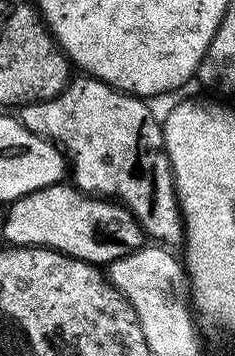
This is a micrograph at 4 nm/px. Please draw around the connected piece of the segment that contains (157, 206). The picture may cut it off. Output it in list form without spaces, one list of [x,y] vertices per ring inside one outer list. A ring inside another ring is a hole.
[[[85,74],[71,79],[70,83],[66,85],[66,89],[60,93],[56,98],[48,98],[47,100],[37,100],[31,104],[23,104],[20,108],[20,119],[22,125],[28,130],[32,130],[32,134],[42,136],[48,141],[58,145],[62,149],[69,167],[72,169],[72,176],[74,172],[74,180],[72,179],[73,187],[81,188],[83,192],[92,195],[100,196],[108,200],[116,200],[119,204],[123,204],[125,208],[138,219],[138,225],[142,227],[143,233],[147,237],[150,236],[151,241],[157,242],[162,246],[181,245],[184,240],[184,229],[182,226],[182,208],[178,205],[178,195],[174,192],[174,175],[170,169],[170,159],[166,153],[166,143],[162,137],[162,126],[159,117],[154,117],[154,112],[149,108],[145,99],[137,96],[132,96],[128,92],[120,92],[117,88],[113,88],[111,84],[106,84],[103,80],[95,80],[94,77]]]

